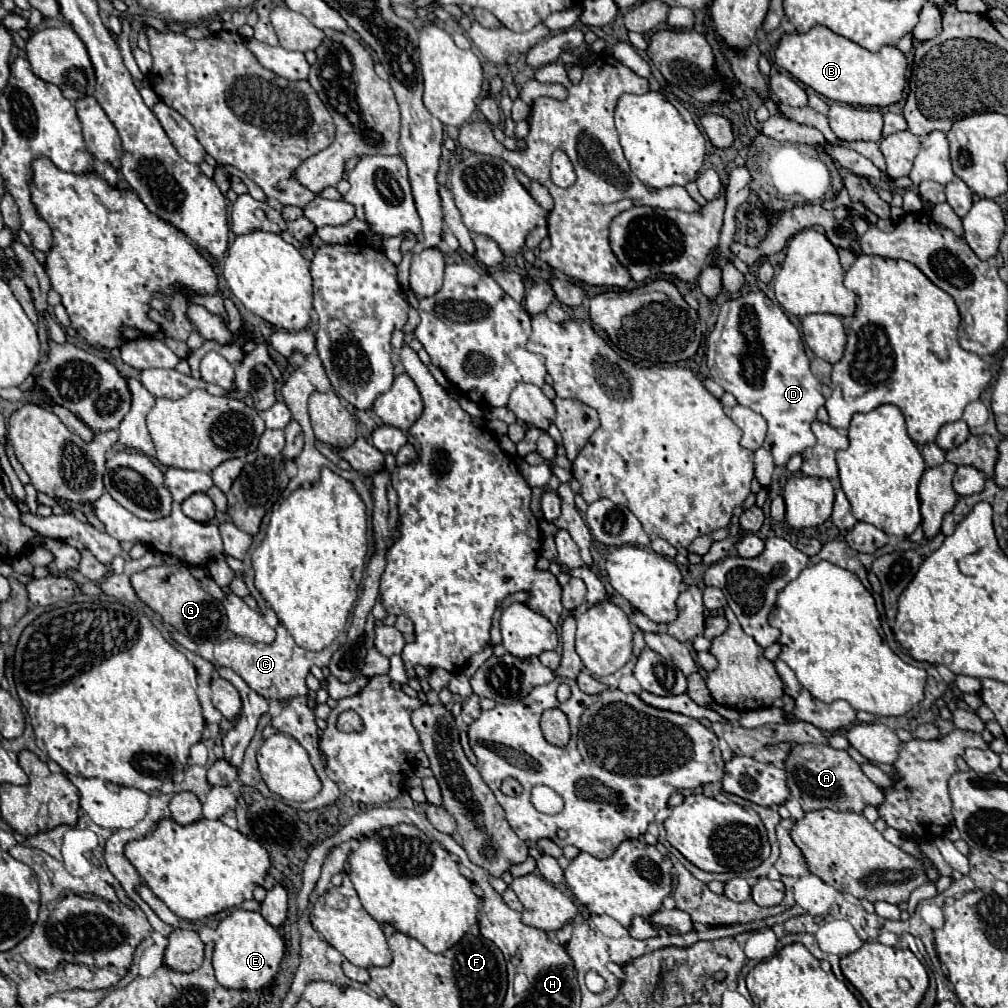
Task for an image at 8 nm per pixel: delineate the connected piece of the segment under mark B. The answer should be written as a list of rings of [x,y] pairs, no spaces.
[[[814,26],[804,34],[784,34],[776,48],[774,60],[780,68],[788,70],[794,78],[814,88],[818,94],[834,102],[854,106],[894,104],[902,98],[906,84],[906,56],[898,48],[884,46],[880,52],[870,52],[826,26]]]

